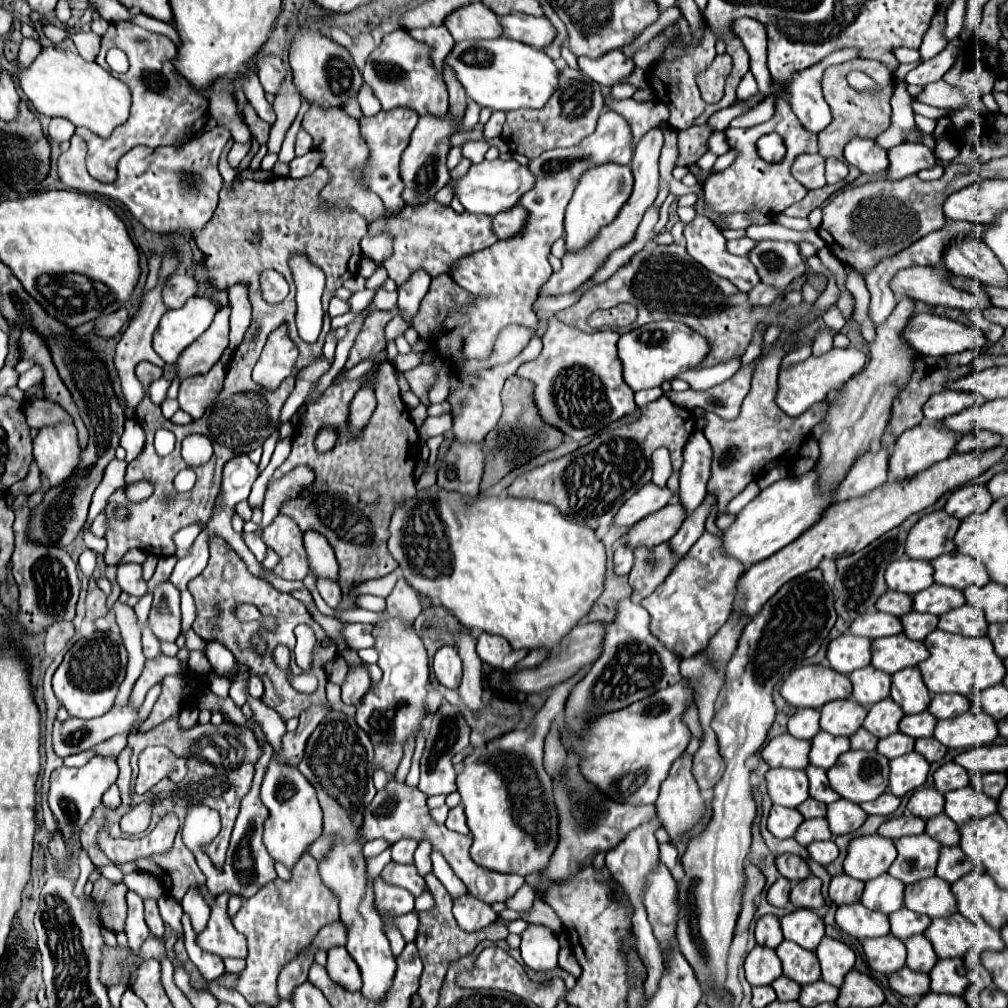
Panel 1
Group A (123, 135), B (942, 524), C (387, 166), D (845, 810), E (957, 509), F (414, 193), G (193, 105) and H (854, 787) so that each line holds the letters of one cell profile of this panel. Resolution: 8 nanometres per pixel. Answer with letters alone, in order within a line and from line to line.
A G
B
C
D
E
F
H

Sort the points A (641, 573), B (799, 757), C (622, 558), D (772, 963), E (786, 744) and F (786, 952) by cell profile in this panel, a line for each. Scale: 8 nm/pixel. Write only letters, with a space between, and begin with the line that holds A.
A
B E
C
D
F

